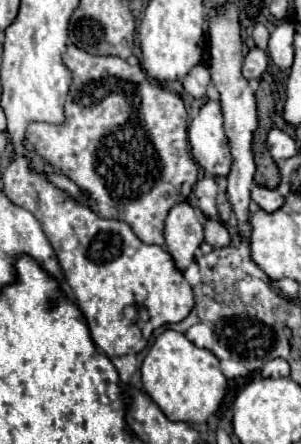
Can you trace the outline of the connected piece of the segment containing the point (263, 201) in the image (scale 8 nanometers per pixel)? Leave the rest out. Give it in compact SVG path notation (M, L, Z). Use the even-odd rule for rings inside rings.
M259 185L253 187L253 191L251 191L251 199L253 199L263 211L267 211L267 213L277 211L277 209L285 203L285 199L283 199L275 189L259 187Z

